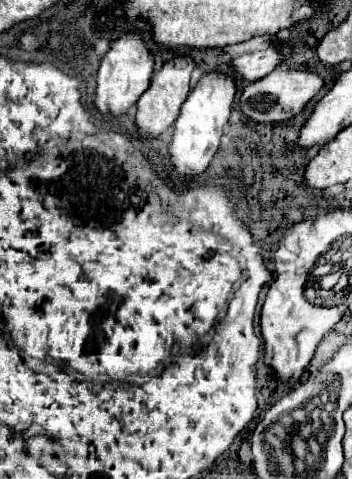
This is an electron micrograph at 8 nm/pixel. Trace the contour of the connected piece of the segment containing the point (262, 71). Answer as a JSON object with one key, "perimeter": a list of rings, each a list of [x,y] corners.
{"perimeter":[[[263,50],[263,52],[251,52],[251,54],[243,54],[239,58],[235,58],[231,62],[233,72],[241,74],[245,80],[255,82],[265,78],[269,72],[273,72],[277,66],[281,66],[283,62],[283,54],[279,50]]]}

